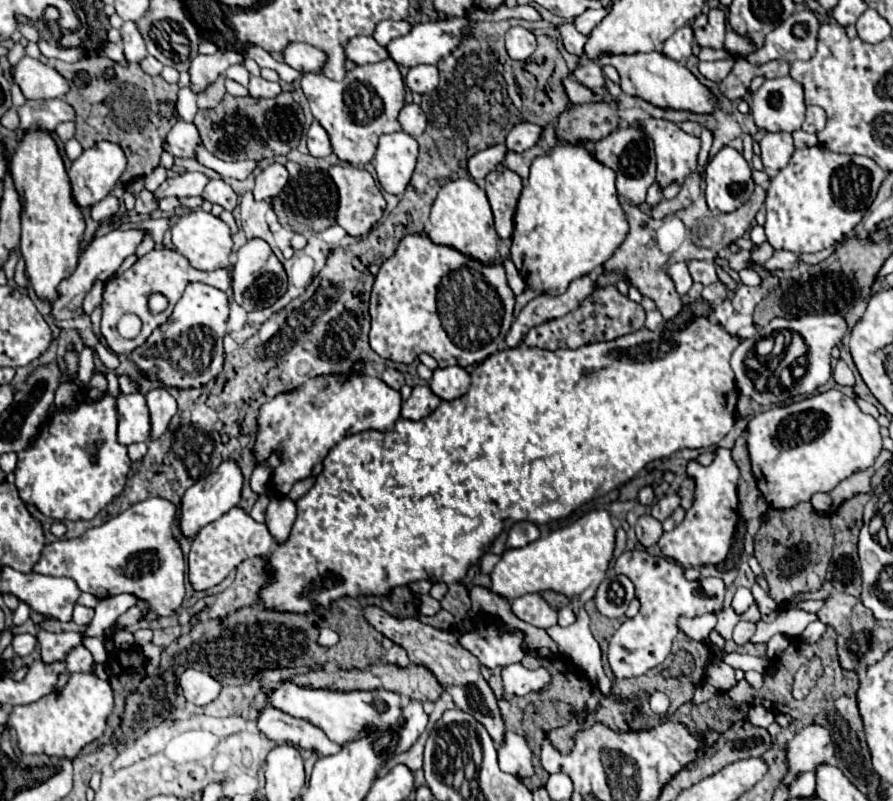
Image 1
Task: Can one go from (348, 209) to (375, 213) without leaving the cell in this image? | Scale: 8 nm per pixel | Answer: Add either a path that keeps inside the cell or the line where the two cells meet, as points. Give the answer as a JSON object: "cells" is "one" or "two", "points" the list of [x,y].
{"cells":"one","points":[[362,205]]}

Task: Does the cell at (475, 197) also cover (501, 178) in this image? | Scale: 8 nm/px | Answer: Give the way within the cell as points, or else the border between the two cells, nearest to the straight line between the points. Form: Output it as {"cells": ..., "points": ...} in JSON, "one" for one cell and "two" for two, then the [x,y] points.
{"cells":"two","points":[[483,187],[486,192],[486,195],[488,196],[490,207],[492,208],[495,230],[496,233],[499,235],[501,241]]}

